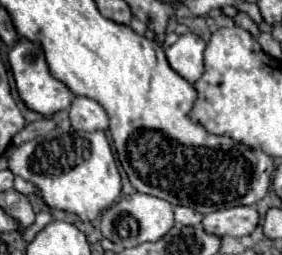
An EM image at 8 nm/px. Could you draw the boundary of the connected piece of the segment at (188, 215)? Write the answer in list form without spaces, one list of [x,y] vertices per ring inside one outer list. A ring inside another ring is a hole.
[[[176,206],[174,208],[174,218],[176,218],[176,222],[180,222],[184,226],[196,226],[196,224],[202,222],[202,214],[198,214],[196,210],[186,208],[186,206]]]

